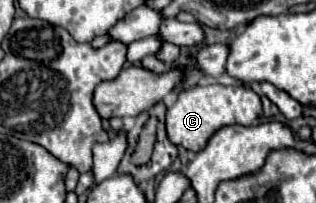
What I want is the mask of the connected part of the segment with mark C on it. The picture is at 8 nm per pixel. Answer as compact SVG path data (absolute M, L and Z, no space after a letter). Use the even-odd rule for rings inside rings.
M193 86L183 90L177 102L167 110L167 136L175 146L183 146L191 152L201 152L209 138L223 128L225 124L241 124L251 126L261 116L261 100L259 96L245 86Z

